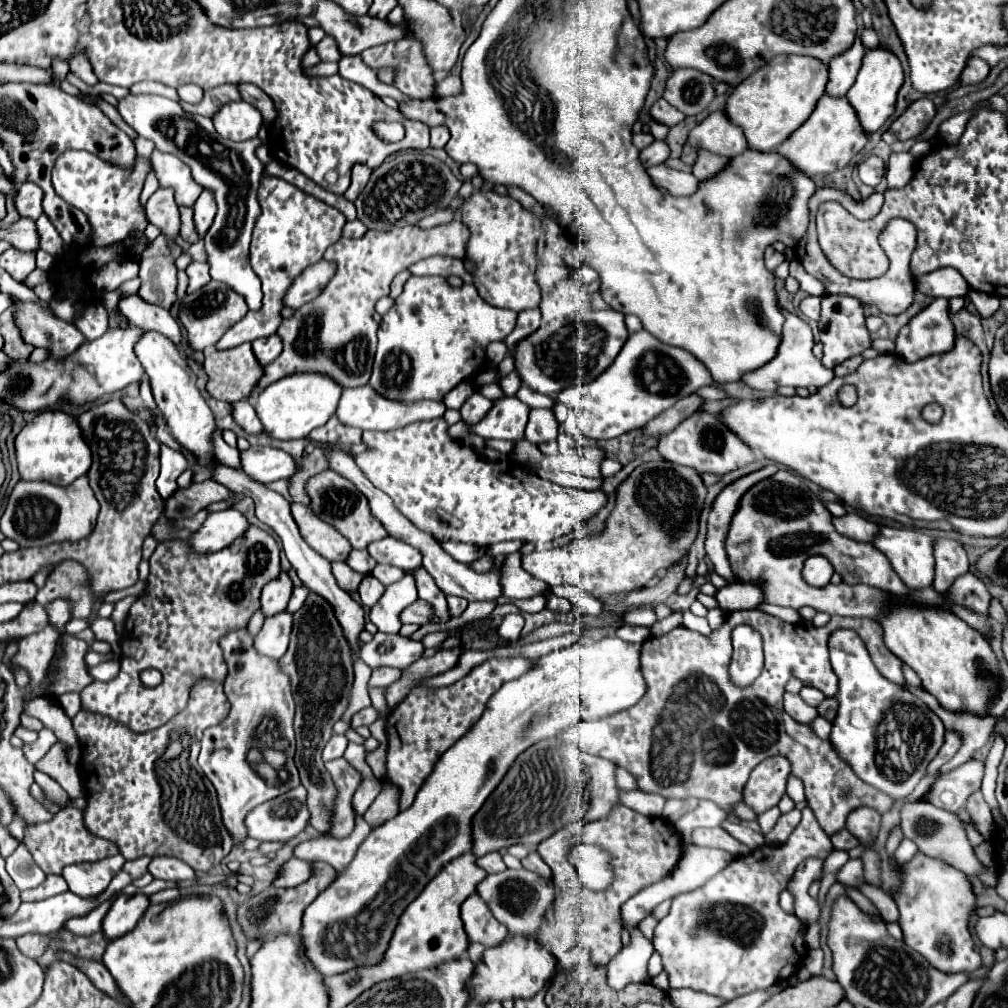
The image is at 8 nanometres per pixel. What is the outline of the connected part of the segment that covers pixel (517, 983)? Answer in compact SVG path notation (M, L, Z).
M514 934L502 944L484 950L484 958L476 964L476 972L470 980L472 1000L478 1002L492 1002L492 1000L506 1000L506 998L532 998L538 990L546 986L546 982L556 972L556 958L544 944L534 938L526 938L522 934Z

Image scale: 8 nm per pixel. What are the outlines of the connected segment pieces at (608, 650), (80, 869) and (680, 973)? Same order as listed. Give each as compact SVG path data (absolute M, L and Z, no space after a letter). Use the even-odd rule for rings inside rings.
M618 636L590 640L588 644L572 644L540 656L532 668L520 678L506 682L490 700L474 728L458 740L436 764L430 778L420 788L412 808L374 828L360 844L350 866L306 908L302 918L302 940L308 960L324 976L334 976L360 966L380 964L392 940L398 920L406 906L422 892L422 888L438 874L438 870L472 848L472 818L486 798L500 784L514 760L532 744L558 736L578 720L598 720L614 712L634 706L646 692L646 680L640 670L640 644L630 644Z
M118 854L118 856L104 858L100 862L70 864L64 868L62 878L68 882L70 892L82 898L92 898L92 896L102 894L102 890L106 890L106 886L110 884L114 874L118 874L124 862L126 860Z
M810 808L802 810L802 820L790 838L784 844L764 844L746 856L732 860L722 872L710 878L704 886L678 894L672 900L672 908L664 920L658 922L654 930L654 950L660 952L664 970L670 976L672 988L692 988L698 992L722 996L734 1000L738 996L750 994L754 990L768 988L782 980L794 976L800 968L800 962L806 956L806 926L796 914L786 914L778 906L778 894L788 886L796 868L806 858L826 858L832 852L832 842L820 828L816 816ZM802 942L802 958L796 950L796 944Z

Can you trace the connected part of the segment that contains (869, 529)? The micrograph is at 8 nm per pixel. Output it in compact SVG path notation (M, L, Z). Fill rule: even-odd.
M848 512L840 518L834 516L832 524L842 536L848 536L848 538L860 540L860 542L870 542L870 538L874 538L874 534L878 532L878 524L866 520L860 514L854 514L854 512Z

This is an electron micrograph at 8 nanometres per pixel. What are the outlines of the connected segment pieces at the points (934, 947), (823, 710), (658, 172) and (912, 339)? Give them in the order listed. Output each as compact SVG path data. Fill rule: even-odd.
M918 852L908 864L902 864L902 882L894 892L894 900L900 910L898 924L904 932L904 942L924 956L930 966L944 974L974 972L982 968L982 958L974 952L974 940L968 930L968 918L974 912L976 898L966 874ZM944 944L950 948L948 952L940 950Z
M826 698L820 706L818 706L818 714L824 716L826 720L834 720L836 718L836 712L838 712L838 700L836 698Z
M666 164L646 168L646 174L658 188L664 188L674 196L690 196L694 188L698 188L698 178L694 178L694 174L672 170Z
M939 297L900 330L896 354L912 364L932 354L950 352L954 348L954 340L956 334L950 322L948 300Z

